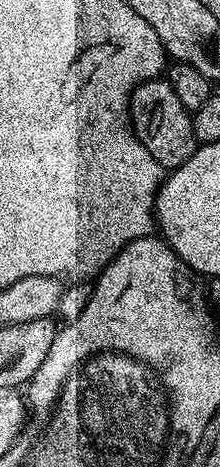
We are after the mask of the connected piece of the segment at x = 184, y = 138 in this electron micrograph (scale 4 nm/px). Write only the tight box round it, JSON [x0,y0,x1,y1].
[129,77,197,172]

